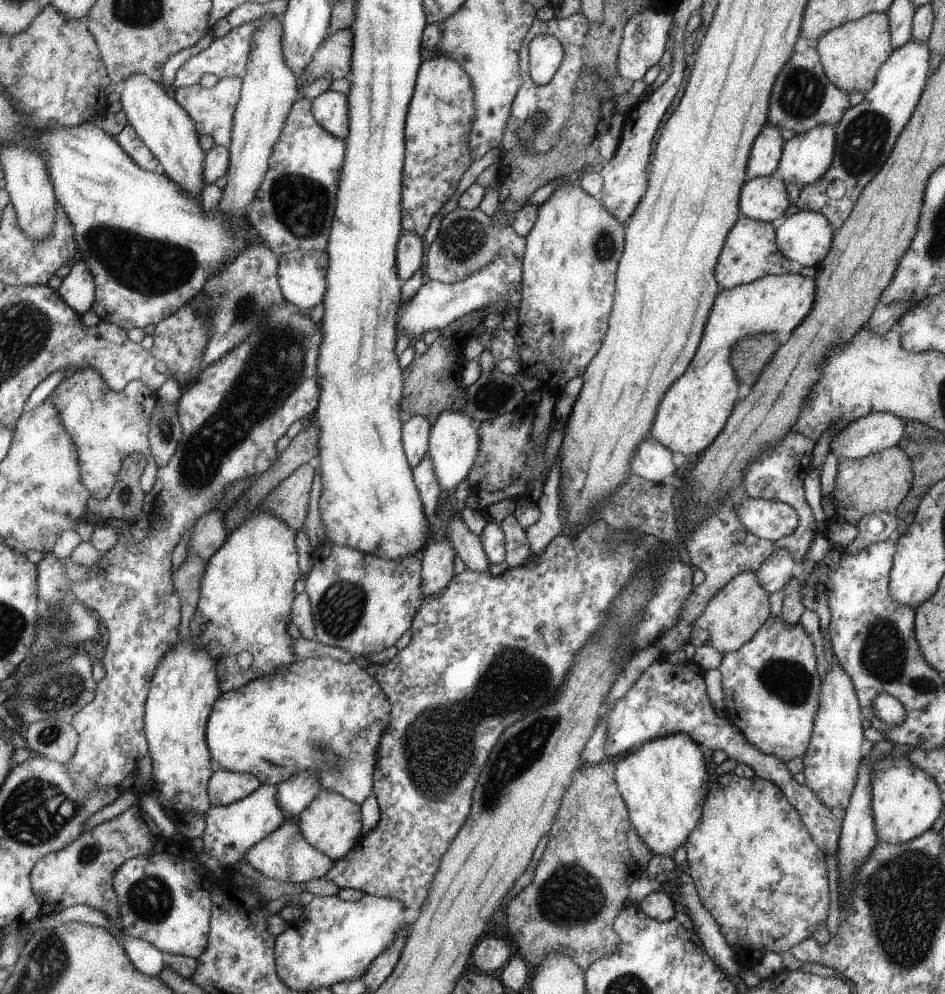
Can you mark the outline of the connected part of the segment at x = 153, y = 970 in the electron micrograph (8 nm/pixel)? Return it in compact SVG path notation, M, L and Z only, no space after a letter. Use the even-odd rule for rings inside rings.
M126 938L123 948L132 964L145 975L158 976L164 968L164 956L155 946L142 939Z

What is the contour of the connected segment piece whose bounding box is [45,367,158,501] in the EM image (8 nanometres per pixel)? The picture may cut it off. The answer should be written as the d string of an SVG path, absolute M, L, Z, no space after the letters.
M92 368L72 371L47 396L62 418L64 428L75 444L81 481L91 492L91 499L107 499L119 480L124 460L128 455L144 455L147 460L141 476L141 487L149 493L158 476L157 464L150 443L151 412L157 405L156 394L143 381L130 381L121 391L108 386L100 372Z

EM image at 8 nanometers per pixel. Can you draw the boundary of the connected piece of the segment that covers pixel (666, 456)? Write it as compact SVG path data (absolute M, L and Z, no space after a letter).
M652 436L639 444L630 466L630 474L652 482L662 482L666 476L676 472L670 449Z

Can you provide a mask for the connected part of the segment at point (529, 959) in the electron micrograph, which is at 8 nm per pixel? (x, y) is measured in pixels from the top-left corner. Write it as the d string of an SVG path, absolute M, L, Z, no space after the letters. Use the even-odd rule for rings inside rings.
M604 760L596 765L585 765L576 772L576 775L573 777L573 782L568 788L568 792L561 803L560 811L557 813L556 822L549 832L550 840L548 841L543 852L543 857L534 872L531 883L528 884L525 889L522 889L517 895L514 895L505 906L505 917L503 918L505 930L510 933L511 939L516 938L515 942L518 945L518 952L520 952L521 958L527 962L528 966L530 966L530 969L539 967L540 963L543 962L549 953L564 951L563 953L578 963L580 968L583 968L585 972L585 970L588 970L588 967L598 959L610 957L621 944L621 938L615 931L615 920L618 918L620 911L622 911L628 903L630 885L634 882L634 879L640 877L642 870L636 862L636 859L632 856L627 843L628 831L634 828L634 826L632 824L630 812L627 808L627 803L623 800L623 795L619 792L619 787L615 781L615 768L615 760Z

